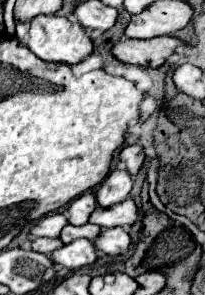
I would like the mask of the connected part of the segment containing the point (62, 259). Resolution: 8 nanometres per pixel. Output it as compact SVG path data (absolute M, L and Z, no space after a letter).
M75 239L51 253L51 261L67 269L81 269L85 265L93 265L95 259L97 255L93 251L93 241L89 239Z

